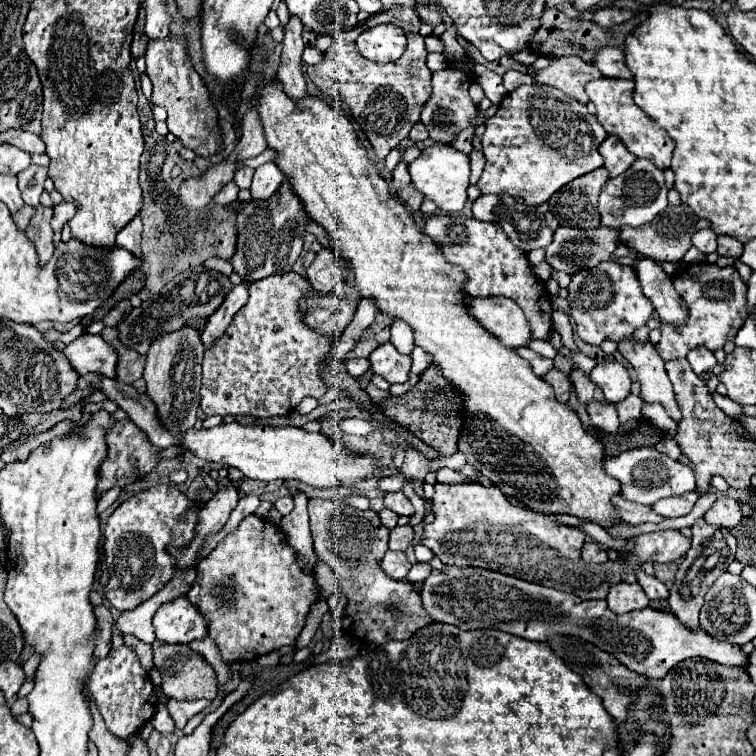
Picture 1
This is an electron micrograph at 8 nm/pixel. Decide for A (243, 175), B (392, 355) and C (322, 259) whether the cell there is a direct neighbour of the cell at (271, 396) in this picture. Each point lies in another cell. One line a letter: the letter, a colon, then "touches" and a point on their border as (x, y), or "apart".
A: apart
B: apart
C: touches (310, 283)

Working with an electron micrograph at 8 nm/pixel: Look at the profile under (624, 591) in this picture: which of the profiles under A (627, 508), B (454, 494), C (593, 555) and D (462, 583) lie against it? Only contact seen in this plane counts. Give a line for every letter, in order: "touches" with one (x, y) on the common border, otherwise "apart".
A: apart
B: touches (610, 587)
C: apart
D: touches (625, 612)

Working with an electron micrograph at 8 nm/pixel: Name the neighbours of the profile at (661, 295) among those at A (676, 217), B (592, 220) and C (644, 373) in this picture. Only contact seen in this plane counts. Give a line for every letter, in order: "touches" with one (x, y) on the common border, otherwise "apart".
A: touches (650, 258)
B: apart
C: apart

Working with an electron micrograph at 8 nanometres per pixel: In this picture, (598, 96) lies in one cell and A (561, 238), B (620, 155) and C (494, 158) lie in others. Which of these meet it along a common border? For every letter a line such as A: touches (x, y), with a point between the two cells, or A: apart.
A: apart
B: touches (624, 144)
C: touches (601, 124)

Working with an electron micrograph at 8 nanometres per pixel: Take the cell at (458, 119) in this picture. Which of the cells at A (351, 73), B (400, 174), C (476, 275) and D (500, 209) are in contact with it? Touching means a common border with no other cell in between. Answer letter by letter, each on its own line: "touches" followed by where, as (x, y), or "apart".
A: touches (430, 96)
B: apart
C: apart
D: apart

